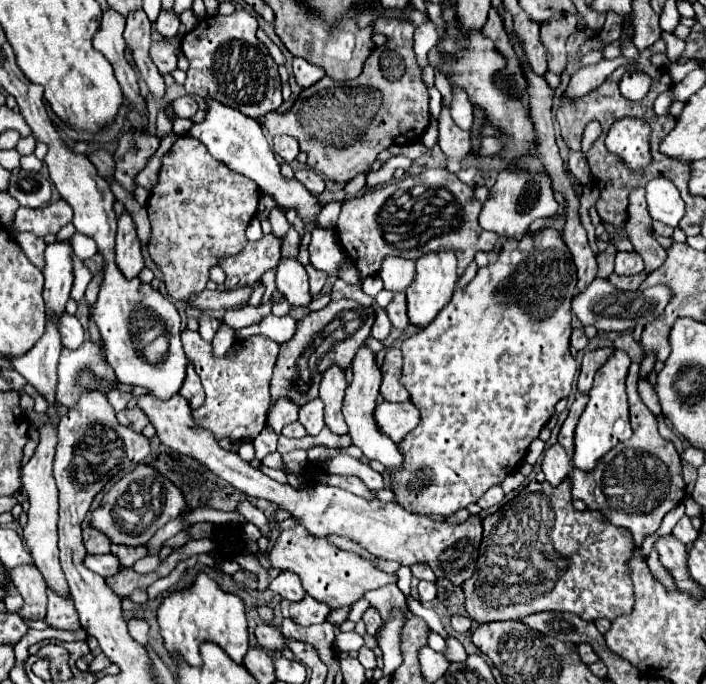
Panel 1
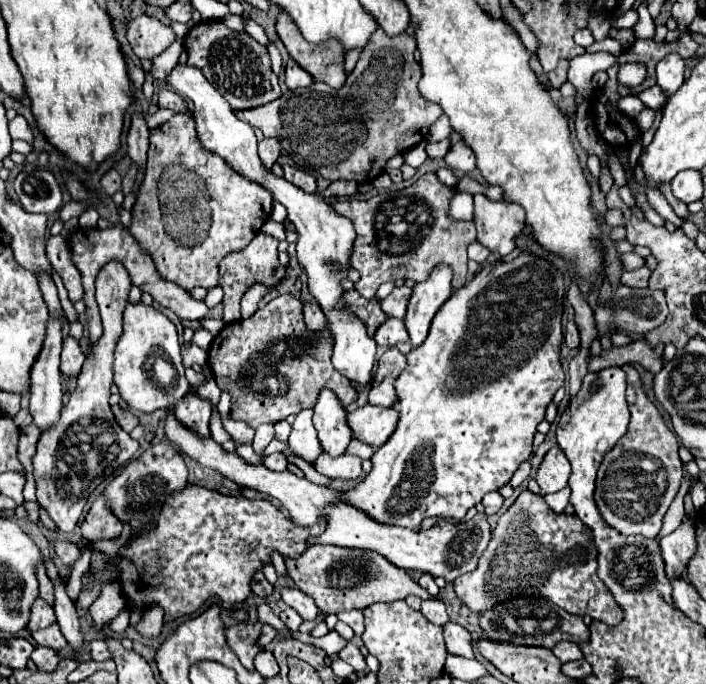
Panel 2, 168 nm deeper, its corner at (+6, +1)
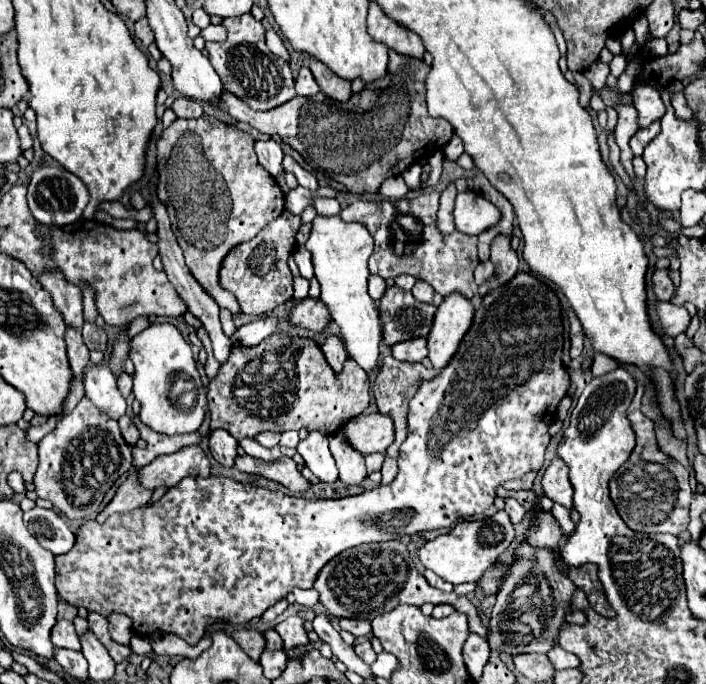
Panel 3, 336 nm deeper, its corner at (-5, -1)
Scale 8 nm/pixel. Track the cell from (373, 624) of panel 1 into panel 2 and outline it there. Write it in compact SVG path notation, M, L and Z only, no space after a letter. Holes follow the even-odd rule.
M350 610L350 612L340 612L338 620L346 622L358 636L364 632L364 622L362 622L362 610Z

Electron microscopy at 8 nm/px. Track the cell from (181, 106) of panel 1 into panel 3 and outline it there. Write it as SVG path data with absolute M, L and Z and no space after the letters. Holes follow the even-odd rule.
M181 96L177 98L173 104L171 104L173 112L177 114L177 118L199 118L203 114L203 106L193 100L193 98L187 98L187 96Z

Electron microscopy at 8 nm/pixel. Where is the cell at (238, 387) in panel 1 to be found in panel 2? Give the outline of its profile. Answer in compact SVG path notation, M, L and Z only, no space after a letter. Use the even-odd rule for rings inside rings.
M184 342L180 350L182 350L182 364L184 364L186 368L204 362L204 350L198 348L194 342Z

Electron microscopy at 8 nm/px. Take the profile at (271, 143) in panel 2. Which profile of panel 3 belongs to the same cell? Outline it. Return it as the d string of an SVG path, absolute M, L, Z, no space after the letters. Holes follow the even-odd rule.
M257 140L255 142L255 154L259 158L259 164L271 176L279 176L279 172L283 172L283 166L281 166L283 150L275 140Z

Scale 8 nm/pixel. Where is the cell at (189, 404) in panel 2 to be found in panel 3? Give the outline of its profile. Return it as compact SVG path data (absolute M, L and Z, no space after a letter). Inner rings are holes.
M213 430L209 436L209 454L219 464L231 468L237 458L237 440L225 430Z

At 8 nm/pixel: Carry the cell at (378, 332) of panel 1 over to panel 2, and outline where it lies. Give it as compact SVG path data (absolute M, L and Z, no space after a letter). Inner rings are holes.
M388 318L388 320L376 330L374 340L376 340L378 346L394 346L396 342L408 340L404 322L398 320L398 318Z

